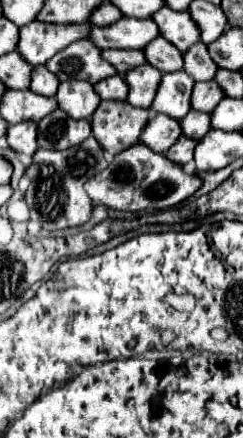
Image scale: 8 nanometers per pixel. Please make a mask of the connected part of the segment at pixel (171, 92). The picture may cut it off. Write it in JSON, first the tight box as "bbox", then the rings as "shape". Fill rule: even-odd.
{"bbox":[150,71,194,119],"shape":[[[174,71],[174,73],[164,73],[162,81],[158,85],[156,97],[150,105],[150,111],[154,113],[164,113],[172,119],[182,119],[190,111],[190,89],[194,83],[186,73]]]}

